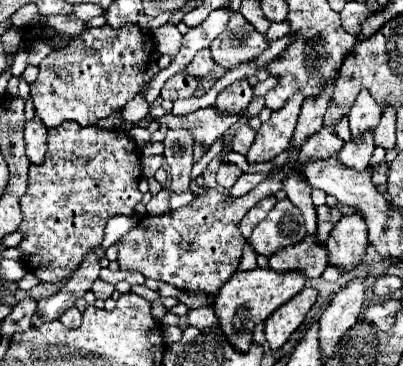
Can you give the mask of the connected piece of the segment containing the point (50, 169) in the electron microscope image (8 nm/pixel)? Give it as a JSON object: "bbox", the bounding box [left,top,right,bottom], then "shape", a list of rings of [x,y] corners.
{"bbox":[18,122,142,284],"shape":[[[66,122],[58,128],[50,128],[46,160],[40,166],[30,166],[28,190],[20,200],[24,214],[20,230],[26,234],[26,238],[18,248],[30,272],[34,272],[42,284],[66,280],[80,266],[86,252],[100,248],[108,218],[118,214],[124,216],[134,214],[134,206],[142,200],[138,182],[140,182],[140,154],[136,144],[128,136],[116,134],[114,130],[102,130],[98,126],[82,128],[76,122]]]}

